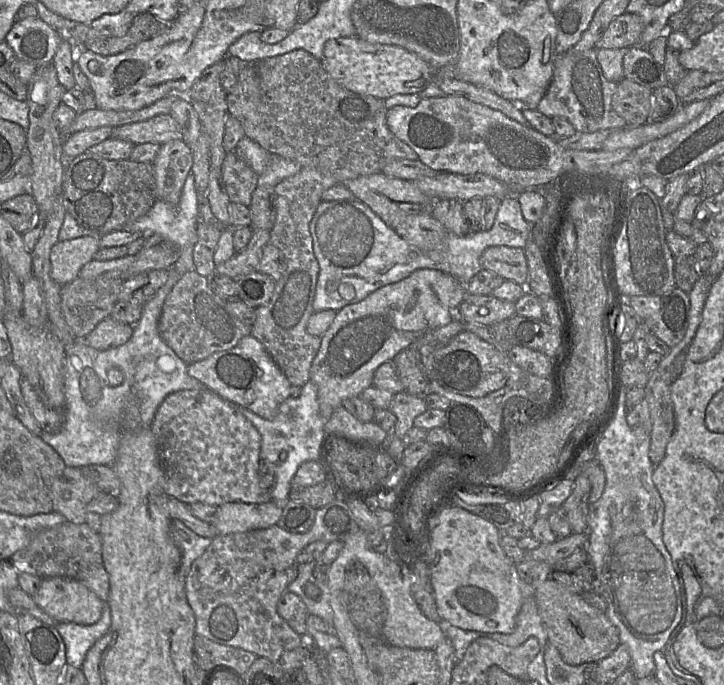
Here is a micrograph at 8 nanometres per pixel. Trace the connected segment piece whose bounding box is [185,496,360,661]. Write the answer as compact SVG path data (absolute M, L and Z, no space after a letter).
M337 496L329 504L316 509L315 521L306 533L291 533L275 524L264 529L213 538L206 551L192 563L185 578L187 600L196 619L196 634L223 645L242 648L271 661L278 661L284 652L305 645L306 639L294 631L277 611L280 597L288 590L288 569L295 564L297 555L310 543L344 541L359 530L347 501Z

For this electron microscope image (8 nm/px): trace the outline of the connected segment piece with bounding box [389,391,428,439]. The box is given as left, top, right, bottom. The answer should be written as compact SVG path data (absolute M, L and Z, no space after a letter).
M405 391L394 395L389 410L397 420L393 427L393 434L401 439L414 426L414 419L428 409L425 400L408 394Z

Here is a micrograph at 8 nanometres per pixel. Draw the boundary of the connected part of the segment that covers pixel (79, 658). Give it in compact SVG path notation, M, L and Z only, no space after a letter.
M104 603L101 618L94 624L59 623L55 628L66 647L67 664L81 667L89 649L102 638L111 626L111 609Z

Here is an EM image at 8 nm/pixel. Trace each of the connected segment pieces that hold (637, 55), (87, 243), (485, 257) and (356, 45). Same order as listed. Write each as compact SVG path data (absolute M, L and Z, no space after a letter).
M632 46L623 57L624 78L655 90L669 85L664 65L658 64L646 46Z
M84 236L67 241L58 241L50 253L51 277L61 286L78 278L80 270L100 249L101 237Z
M490 246L481 254L480 264L504 280L526 285L528 266L523 248Z
M358 36L326 41L320 61L325 71L346 89L380 99L419 93L434 77L434 70L417 54L395 45L370 43Z

